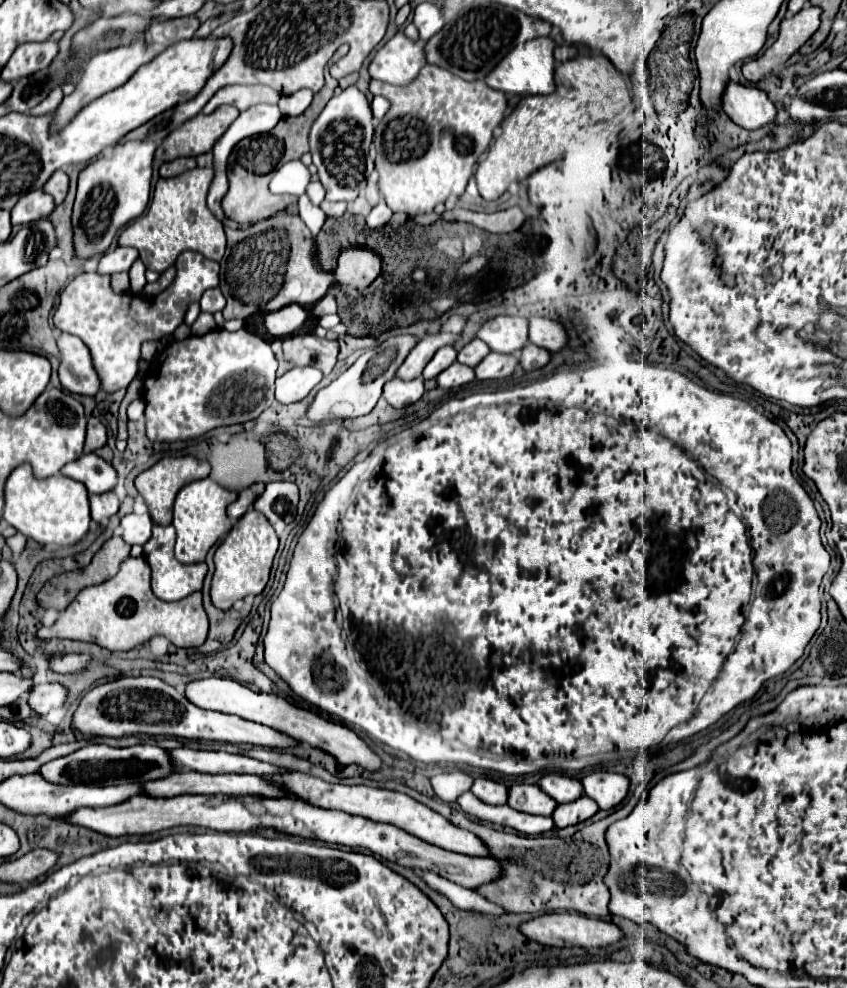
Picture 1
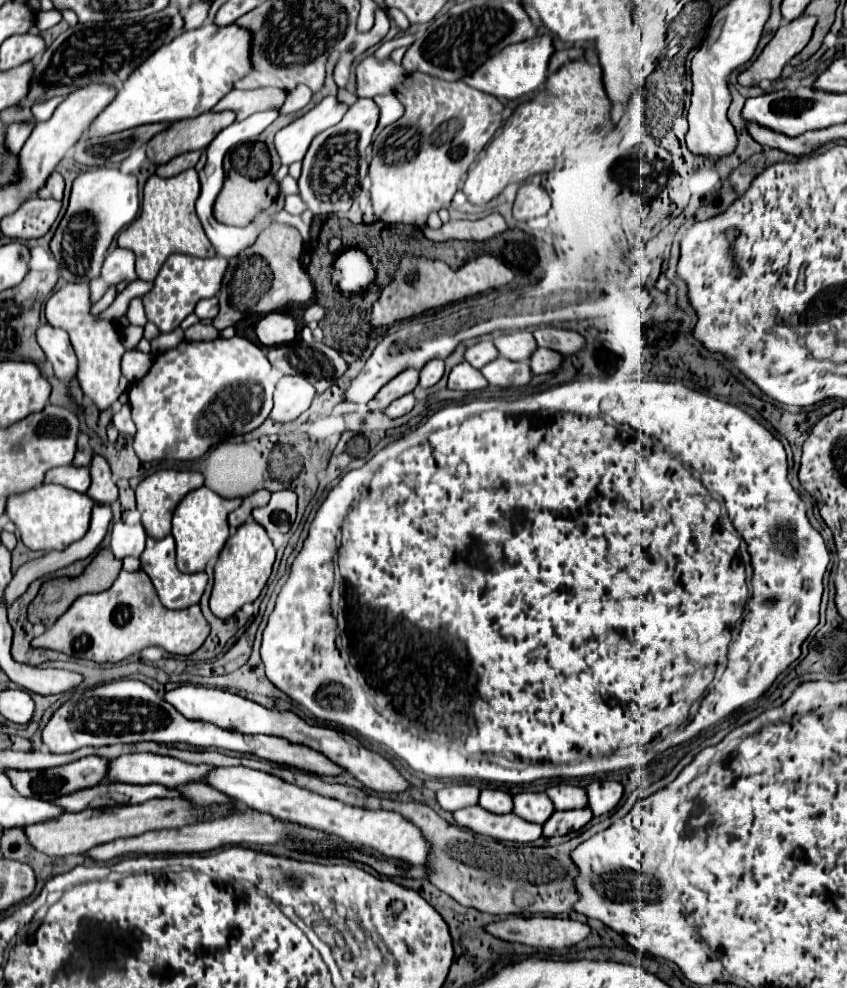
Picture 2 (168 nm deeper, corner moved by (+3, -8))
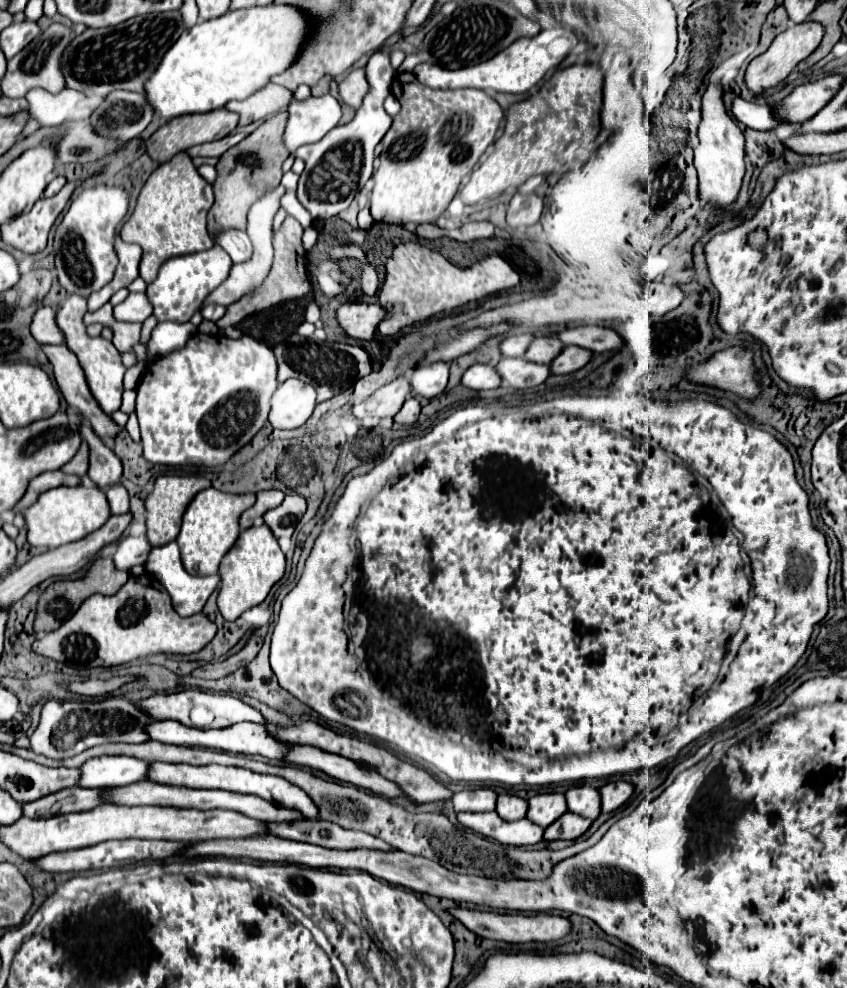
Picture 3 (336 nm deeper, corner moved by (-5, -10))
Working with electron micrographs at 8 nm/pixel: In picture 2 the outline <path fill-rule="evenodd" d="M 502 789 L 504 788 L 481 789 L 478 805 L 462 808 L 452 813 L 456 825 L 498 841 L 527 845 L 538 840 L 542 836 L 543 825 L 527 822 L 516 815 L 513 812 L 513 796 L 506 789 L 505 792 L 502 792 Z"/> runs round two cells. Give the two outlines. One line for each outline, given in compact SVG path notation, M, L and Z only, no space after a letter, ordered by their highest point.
M504 788L481 789L478 805L488 812L493 812L493 814L513 812L513 796L506 789L505 792L502 792L502 789Z
M479 805L456 810L452 816L457 826L498 841L527 845L543 832L543 825L527 822L515 812L493 814Z

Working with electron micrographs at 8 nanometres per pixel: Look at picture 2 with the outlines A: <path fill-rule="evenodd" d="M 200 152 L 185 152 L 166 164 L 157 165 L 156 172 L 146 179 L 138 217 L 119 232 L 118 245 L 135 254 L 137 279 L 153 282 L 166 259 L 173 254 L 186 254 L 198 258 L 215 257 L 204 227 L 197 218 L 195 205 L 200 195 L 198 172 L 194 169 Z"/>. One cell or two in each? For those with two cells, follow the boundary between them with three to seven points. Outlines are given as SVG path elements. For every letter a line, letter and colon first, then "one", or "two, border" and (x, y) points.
A: two, border (193, 168), (189, 167), (166, 177), (154, 173)

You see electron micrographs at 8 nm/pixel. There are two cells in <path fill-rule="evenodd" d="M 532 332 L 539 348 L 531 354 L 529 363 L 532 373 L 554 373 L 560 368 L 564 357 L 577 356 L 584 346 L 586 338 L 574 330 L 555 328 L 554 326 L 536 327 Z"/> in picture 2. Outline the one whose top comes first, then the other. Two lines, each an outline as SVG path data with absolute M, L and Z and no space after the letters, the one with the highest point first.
M550 325L536 327L535 329L532 335L539 347L556 350L564 357L576 357L577 352L580 352L587 343L586 338L574 330L555 328Z
M539 347L534 353L531 354L529 363L532 373L535 374L546 374L554 373L560 368L564 360L563 354L556 352L556 350L550 350L550 348Z

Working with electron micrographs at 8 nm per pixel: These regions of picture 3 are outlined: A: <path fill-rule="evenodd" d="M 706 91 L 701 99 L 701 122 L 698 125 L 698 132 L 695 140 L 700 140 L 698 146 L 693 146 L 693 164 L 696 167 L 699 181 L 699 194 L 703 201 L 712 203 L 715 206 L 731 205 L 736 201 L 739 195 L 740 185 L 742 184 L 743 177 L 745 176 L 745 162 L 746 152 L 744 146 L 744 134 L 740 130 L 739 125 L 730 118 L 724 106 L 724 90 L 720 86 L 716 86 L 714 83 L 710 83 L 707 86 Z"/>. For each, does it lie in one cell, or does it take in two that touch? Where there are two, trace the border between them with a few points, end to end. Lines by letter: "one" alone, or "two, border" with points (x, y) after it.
A: one

